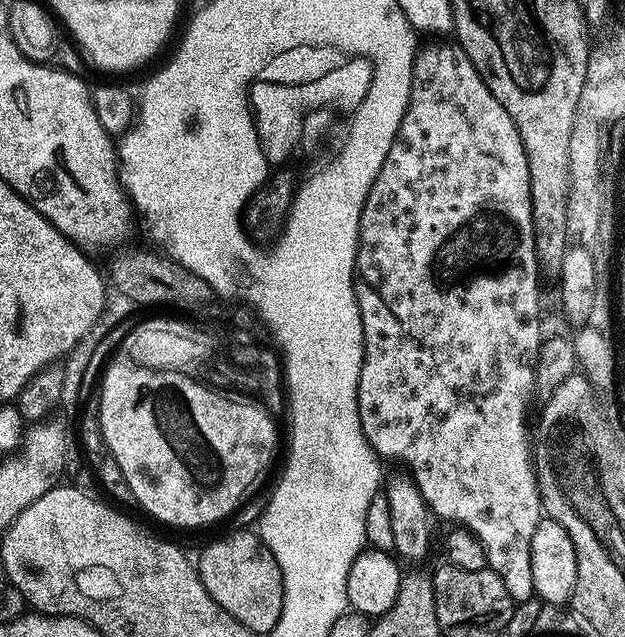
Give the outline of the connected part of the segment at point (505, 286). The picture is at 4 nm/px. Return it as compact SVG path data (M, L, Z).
M433 40L433 41L437 41L437 42L431 42L431 43L429 43L429 44L428 44L428 46L427 46L427 47L425 47L425 48L424 48L424 50L423 50L423 47L422 47L422 49L420 49L420 50L419 50L419 51L418 51L418 53L416 53L416 55L415 55L415 66L414 66L414 67L413 67L413 80L412 80L412 81L411 81L411 99L410 99L410 100L409 100L409 104L408 104L408 105L407 105L407 111L406 111L406 112L405 112L405 116L404 116L404 117L403 117L403 119L402 119L402 120L401 120L401 128L400 128L400 129L399 129L399 135L397 135L397 136L396 136L396 137L395 137L395 143L393 143L393 145L392 145L392 146L391 146L391 147L390 147L390 148L389 148L389 156L385 156L385 164L381 164L381 172L377 172L377 180L373 180L373 184L372 184L372 185L371 185L371 187L370 187L370 188L369 188L369 196L365 196L365 204L364 204L364 205L363 205L363 211L362 211L362 212L361 212L361 220L360 220L360 221L359 221L359 247L358 247L358 248L357 248L357 252L356 252L356 253L355 253L355 277L354 277L354 279L353 279L353 281L354 281L354 283L355 283L355 299L356 299L356 300L357 300L357 304L358 304L358 305L359 305L359 311L360 311L360 312L361 312L361 324L362 324L362 325L363 325L363 363L362 363L362 364L361 364L361 376L360 376L360 377L359 377L359 415L360 415L360 416L361 416L361 428L362 428L362 429L363 429L363 431L364 431L364 432L365 432L365 436L366 436L366 437L367 437L367 442L368 442L368 444L369 444L369 445L371 445L371 446L372 446L372 447L373 447L373 449L374 449L374 450L375 450L375 452L376 452L376 454L378 454L378 455L380 455L380 456L386 456L386 454L392 454L392 456L393 456L393 457L395 457L395 458L400 458L400 460L401 460L401 461L403 461L403 462L407 462L407 466L408 466L408 467L407 467L407 466L406 466L406 469L407 469L407 470L408 470L408 471L409 471L409 473L410 473L410 475L411 475L411 477L412 477L412 478L414 478L414 480L415 480L415 483L416 483L416 484L417 484L417 488L418 488L418 489L419 489L419 491L420 491L420 492L421 492L421 496L422 496L422 497L423 497L423 498L424 498L424 500L425 500L425 501L426 501L426 502L427 502L427 508L428 508L428 510L430 510L430 511L431 511L431 513L432 513L432 515L435 515L435 516L436 516L436 517L437 517L437 518L438 518L438 519L439 519L439 517L441 517L441 518L449 518L449 519L451 519L451 520L453 520L453 521L452 521L452 523L454 523L454 525L455 525L455 526L466 526L466 527L467 527L467 529L468 529L468 530L472 530L472 531L473 531L473 532L474 532L474 534L476 534L476 536L477 536L477 537L478 537L478 538L479 538L479 539L480 539L480 540L481 540L481 542L482 542L482 544L483 544L483 547L484 547L484 548L485 548L485 554L486 554L486 556L487 556L487 565L488 565L488 567L489 567L489 568L490 568L490 570L492 570L492 571L493 571L493 572L497 572L497 576L501 576L501 580L502 580L502 581L503 581L503 583L504 583L504 584L505 584L505 592L509 592L509 596L510 596L510 597L511 597L511 601L512 601L512 602L514 602L514 603L516 603L516 604L518 604L518 603L521 603L521 602L529 602L529 601L532 601L532 599L534 599L534 598L535 598L535 589L534 589L534 588L533 588L533 560L532 560L532 559L531 559L531 557L532 557L532 556L533 556L533 532L537 532L537 524L538 524L538 523L539 523L539 520L540 520L540 518L542 518L542 517L544 517L544 512L543 512L543 502L542 502L542 500L541 500L541 499L539 499L539 485L538 485L538 484L537 484L537 483L536 483L536 482L535 482L535 467L534 467L534 465L533 465L533 450L532 450L532 447L531 447L531 446L530 446L530 445L529 445L529 438L528 438L528 442L527 442L527 432L526 432L526 430L525 430L525 420L526 420L526 418L527 418L527 396L528 396L528 395L529 395L529 394L530 394L530 392L531 392L531 388L532 388L532 387L533 387L533 386L535 386L535 387L536 387L536 384L537 384L537 381L536 381L536 379L535 379L535 367L534 367L534 364L535 364L535 362L536 362L536 361L537 361L537 360L538 360L538 352L539 352L539 347L540 347L540 343L541 343L541 335L540 335L540 336L539 336L539 296L538 296L538 294L537 294L537 286L538 286L538 284L539 284L539 278L540 278L540 279L541 279L541 271L540 271L540 268L539 268L539 257L538 257L538 256L537 256L537 252L536 252L536 251L535 251L535 233L534 233L534 232L533 232L533 212L532 212L532 211L531 211L531 193L530 193L530 192L529 192L529 164L528 164L528 163L527 163L527 157L526 157L526 156L525 156L525 148L524 148L524 147L523 147L523 145L522 145L522 144L521 144L521 136L520 136L520 135L519 135L519 133L518 133L518 132L517 132L517 128L516 128L516 127L515 127L515 125L514 125L514 124L513 124L513 120L512 120L512 119L511 119L511 117L510 117L510 116L509 116L509 112L505 112L505 108L501 108L501 104L500 104L500 103L499 103L499 101L498 101L498 100L497 100L497 96L493 96L493 92L489 92L489 88L488 88L488 87L487 87L487 85L486 85L486 84L485 84L485 83L484 83L484 82L483 82L483 81L482 81L482 80L481 80L481 76L480 76L480 75L479 75L479 73L478 73L478 72L477 72L477 68L473 68L473 64L472 64L472 63L471 63L471 61L470 61L470 60L469 60L469 56L468 56L468 55L467 55L467 54L466 54L466 53L465 53L465 51L464 51L464 50L463 50L463 49L462 49L462 48L461 48L461 47L459 47L459 46L458 46L458 44L456 44L456 43L455 43L455 42L454 42L454 41L451 41L451 40Z

